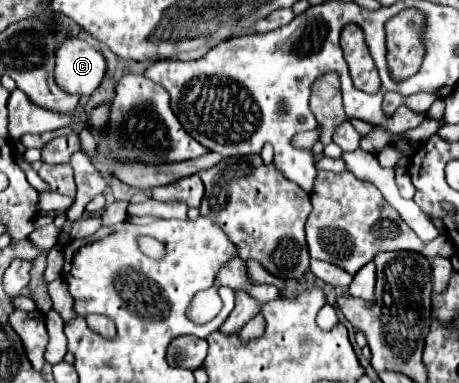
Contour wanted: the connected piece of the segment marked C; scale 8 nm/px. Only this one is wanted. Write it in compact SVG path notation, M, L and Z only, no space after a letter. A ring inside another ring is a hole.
M79 37L65 39L57 49L55 77L61 89L77 95L91 95L103 81L107 63L103 55Z

